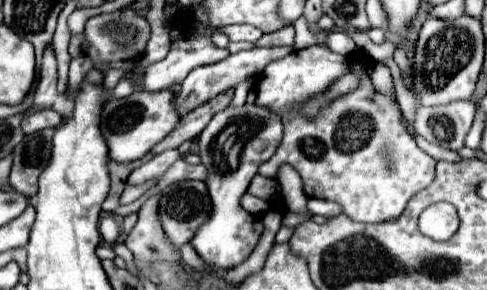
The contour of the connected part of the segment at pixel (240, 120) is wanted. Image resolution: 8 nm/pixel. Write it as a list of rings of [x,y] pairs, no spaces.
[[[242,105],[238,109],[226,107],[222,113],[216,113],[210,125],[200,133],[198,147],[202,165],[208,171],[206,187],[212,199],[212,211],[208,215],[208,221],[202,223],[190,239],[190,245],[208,267],[214,267],[218,271],[236,267],[254,251],[264,231],[262,217],[242,209],[240,199],[254,179],[260,163],[268,161],[274,155],[280,141],[282,121],[274,117],[274,113],[258,105]]]

